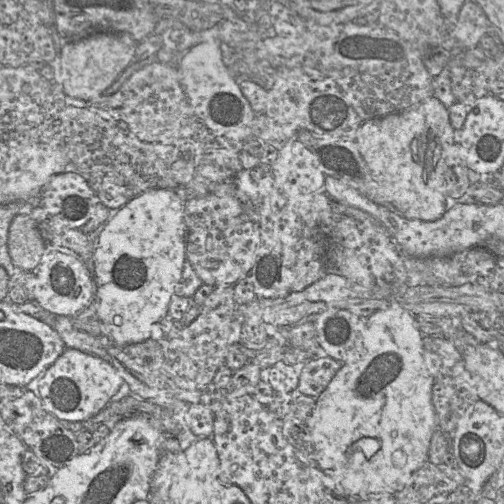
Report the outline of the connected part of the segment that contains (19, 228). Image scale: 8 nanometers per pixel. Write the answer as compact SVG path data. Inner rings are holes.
M18 213L8 233L8 250L14 265L24 272L35 273L46 245L30 215Z

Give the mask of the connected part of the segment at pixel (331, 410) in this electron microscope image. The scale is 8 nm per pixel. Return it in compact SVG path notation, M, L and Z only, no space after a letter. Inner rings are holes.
M389 305L387 308L374 312L366 320L364 337L358 351L353 352L336 373L328 387L316 398L312 415L312 444L317 455L319 470L322 473L336 473L336 479L329 479L327 487L339 491L344 497L367 497L376 495L395 495L409 483L412 475L427 460L430 440L437 429L437 415L432 403L432 388L434 377L428 371L423 356L423 337L418 328L416 317L401 305Z

